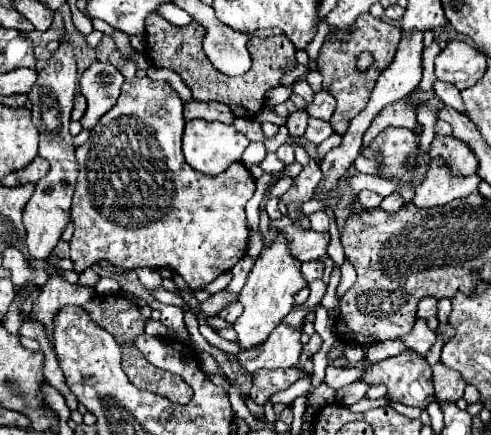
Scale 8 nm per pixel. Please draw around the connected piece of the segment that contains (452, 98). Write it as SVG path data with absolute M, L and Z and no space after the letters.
M436 80L436 82L434 82L434 94L436 94L446 106L452 106L452 108L456 108L458 112L464 112L462 98L460 98L460 90L456 90L452 84L446 84L446 82Z

